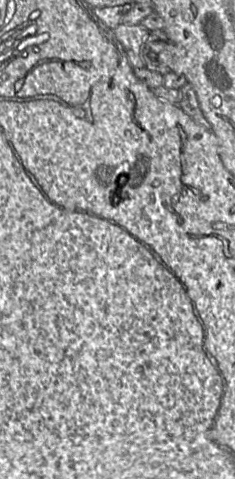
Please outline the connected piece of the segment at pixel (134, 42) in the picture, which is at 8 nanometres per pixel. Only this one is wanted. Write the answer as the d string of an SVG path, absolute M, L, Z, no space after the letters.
M120 24L114 30L114 37L123 48L126 56L134 69L144 67L142 48L148 39L149 31L141 24Z

